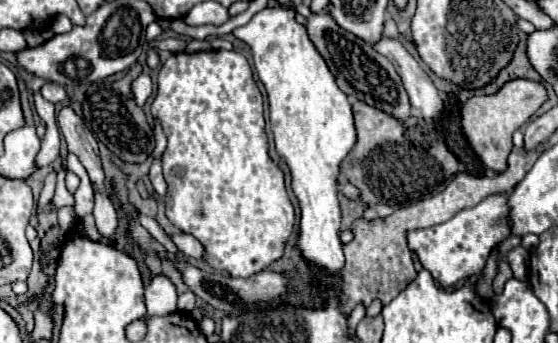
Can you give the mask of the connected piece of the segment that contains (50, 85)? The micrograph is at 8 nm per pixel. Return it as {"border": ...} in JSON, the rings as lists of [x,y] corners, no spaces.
{"border":[[[45,82],[45,84],[41,86],[41,96],[43,96],[45,100],[53,102],[53,104],[67,100],[67,92],[65,92],[65,88],[59,86],[59,84],[55,84],[55,82]]]}

